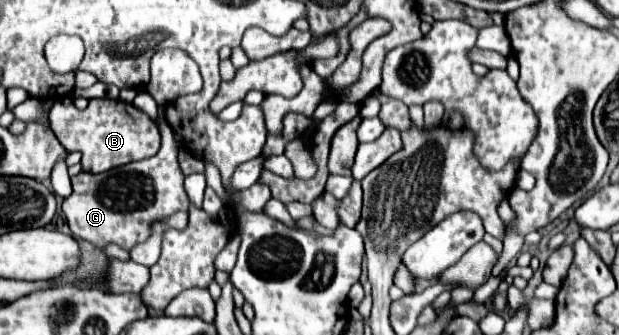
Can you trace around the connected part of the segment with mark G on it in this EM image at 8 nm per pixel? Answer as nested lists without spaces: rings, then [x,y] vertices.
[[[161,114],[157,116],[157,126],[163,142],[161,150],[153,158],[131,162],[103,174],[79,172],[71,178],[73,194],[63,200],[61,210],[75,238],[87,240],[101,250],[107,244],[117,244],[123,250],[131,250],[137,242],[147,240],[153,220],[189,208],[189,198],[183,188],[183,174],[177,162],[179,144],[175,142],[173,130]]]

